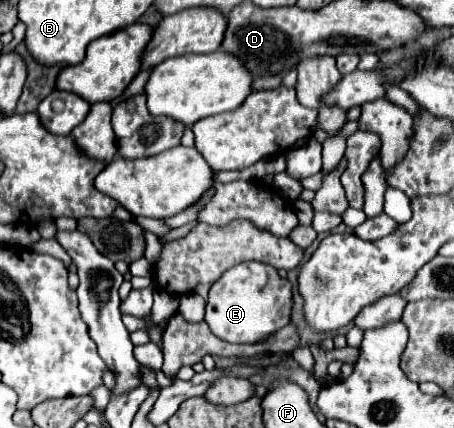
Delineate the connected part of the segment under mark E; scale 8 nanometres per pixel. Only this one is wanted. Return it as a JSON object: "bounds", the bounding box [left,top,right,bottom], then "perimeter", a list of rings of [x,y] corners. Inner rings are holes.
{"bounds":[206,262,292,344],"perimeter":[[[260,262],[238,264],[224,272],[220,280],[210,286],[206,304],[206,322],[210,330],[232,344],[258,344],[268,340],[274,332],[290,324],[292,316],[292,284],[280,278],[276,268]]]}

